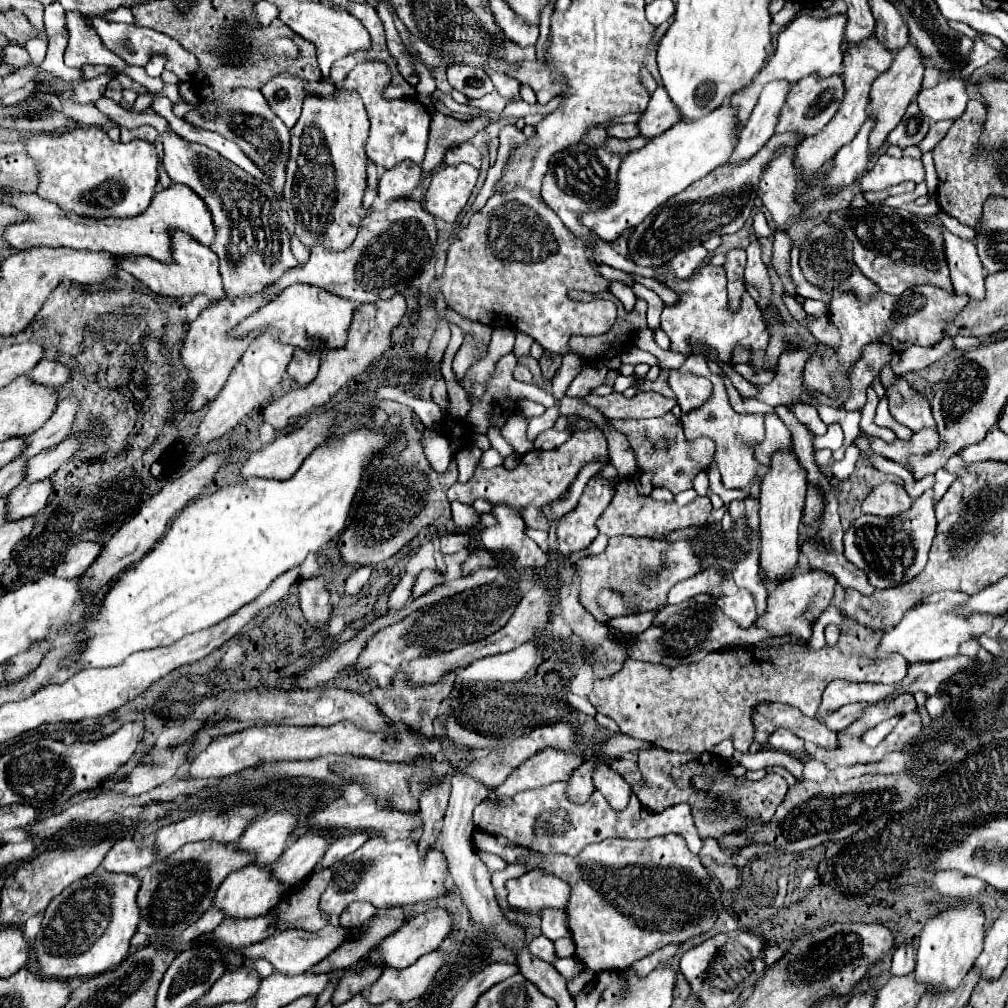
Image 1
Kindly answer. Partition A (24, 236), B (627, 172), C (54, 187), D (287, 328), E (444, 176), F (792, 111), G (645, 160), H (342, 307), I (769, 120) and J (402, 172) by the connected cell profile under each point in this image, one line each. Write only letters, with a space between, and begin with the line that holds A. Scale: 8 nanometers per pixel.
A
B G
C
D H
E
F
I
J

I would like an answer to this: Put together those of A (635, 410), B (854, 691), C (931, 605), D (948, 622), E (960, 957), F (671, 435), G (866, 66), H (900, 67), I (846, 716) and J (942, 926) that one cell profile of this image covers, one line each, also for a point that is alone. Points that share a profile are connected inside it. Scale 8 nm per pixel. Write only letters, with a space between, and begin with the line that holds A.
A
B
C D
E J
F
G
H
I

